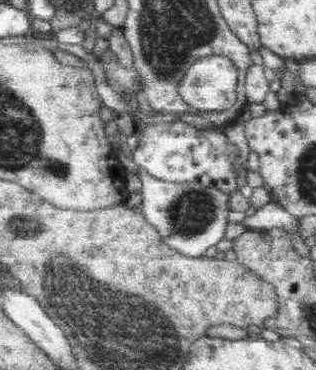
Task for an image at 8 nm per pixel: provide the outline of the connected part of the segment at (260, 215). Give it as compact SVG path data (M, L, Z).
M275 199L255 210L252 215L245 216L243 223L251 229L267 231L270 228L282 228L286 231L286 236L294 232L299 236L300 219L287 212Z

